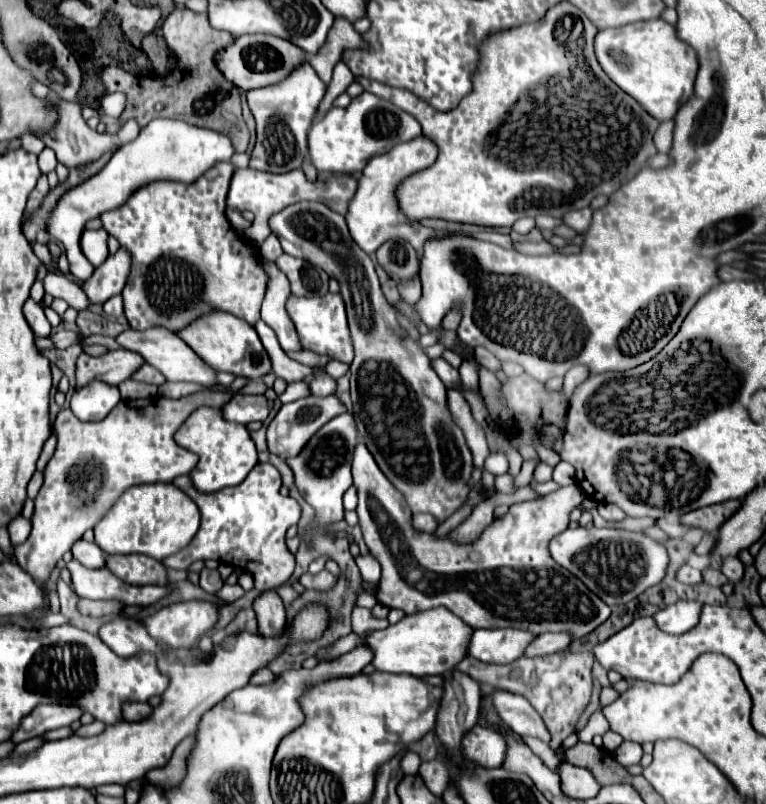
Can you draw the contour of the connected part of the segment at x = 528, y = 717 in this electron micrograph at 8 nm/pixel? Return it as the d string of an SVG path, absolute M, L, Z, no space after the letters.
M490 691L490 697L494 699L498 715L516 733L520 733L522 737L536 737L544 743L550 743L550 733L542 717L528 703L528 699L518 697L514 693L506 693L506 691Z

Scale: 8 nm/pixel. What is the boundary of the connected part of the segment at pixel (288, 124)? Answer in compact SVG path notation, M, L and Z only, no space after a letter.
M310 63L300 65L290 77L272 87L254 89L246 93L250 111L256 119L256 135L258 135L256 147L250 157L250 167L270 173L284 173L290 171L290 167L296 169L294 165L286 163L284 153L306 153L306 133L312 127L312 121L316 117L324 93L326 85L320 81Z

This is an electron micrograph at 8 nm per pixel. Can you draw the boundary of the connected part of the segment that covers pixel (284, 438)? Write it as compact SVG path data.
M330 395L330 397L304 397L304 399L298 399L294 403L286 403L280 407L280 411L276 413L276 417L272 419L272 423L268 425L268 431L266 431L266 445L268 445L268 451L286 459L286 457L294 457L300 453L300 449L308 443L308 439L324 425L328 423L332 417L344 413L346 407L338 401L336 395Z

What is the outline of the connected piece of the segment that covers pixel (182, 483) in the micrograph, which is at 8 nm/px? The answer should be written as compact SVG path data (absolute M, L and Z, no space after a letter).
M258 463L238 487L220 489L220 493L210 495L196 493L196 489L192 489L188 475L176 477L172 483L198 505L202 525L194 539L190 541L190 549L184 547L162 561L166 567L170 569L189 567L189 572L200 572L205 567L203 561L206 559L216 559L220 563L233 561L240 569L248 569L248 563L252 563L250 575L254 577L258 591L270 591L288 581L288 577L294 571L294 555L288 551L284 535L288 527L298 523L300 505L292 497L280 495L282 481L280 473L272 463Z

